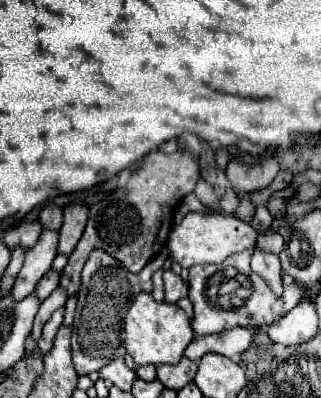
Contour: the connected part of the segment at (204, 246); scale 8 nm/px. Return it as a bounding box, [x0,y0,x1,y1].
[168,212,258,268]

